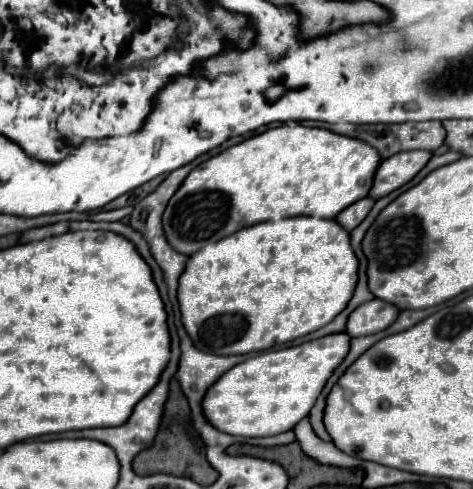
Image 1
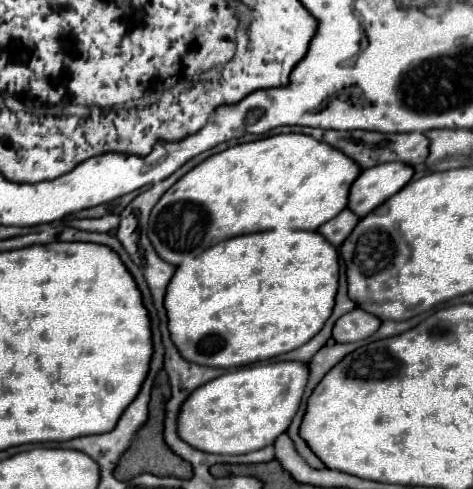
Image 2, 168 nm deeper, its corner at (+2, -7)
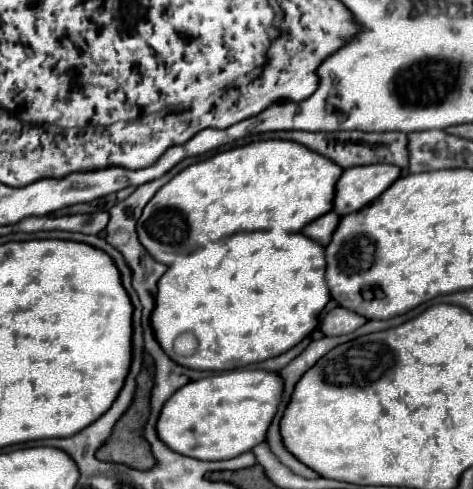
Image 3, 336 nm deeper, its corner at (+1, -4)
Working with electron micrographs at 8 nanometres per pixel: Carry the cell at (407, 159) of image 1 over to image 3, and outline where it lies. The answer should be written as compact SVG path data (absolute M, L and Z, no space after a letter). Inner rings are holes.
M371 164L371 166L385 168L353 166L343 170L335 188L333 212L345 216L349 212L363 208L365 204L371 204L383 190L387 190L401 176L401 170L391 164Z

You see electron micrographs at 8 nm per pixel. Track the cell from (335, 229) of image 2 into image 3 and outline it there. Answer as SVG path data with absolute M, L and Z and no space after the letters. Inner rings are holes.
M327 212L325 216L319 216L317 220L309 222L309 224L301 230L301 234L303 234L303 236L309 236L311 240L315 240L315 242L321 244L321 246L327 246L329 240L331 240L333 230L337 228L337 222L339 222L339 216L337 216L335 212Z

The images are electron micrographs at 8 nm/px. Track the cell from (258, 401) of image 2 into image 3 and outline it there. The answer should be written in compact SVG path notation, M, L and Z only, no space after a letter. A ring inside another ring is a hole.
M265 370L219 372L179 388L165 404L157 420L157 436L167 448L197 460L229 460L265 440L277 412L283 380Z

